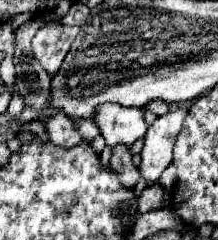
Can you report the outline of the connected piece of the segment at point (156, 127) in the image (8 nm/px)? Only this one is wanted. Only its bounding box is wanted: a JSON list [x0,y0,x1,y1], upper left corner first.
[138,109,186,187]

